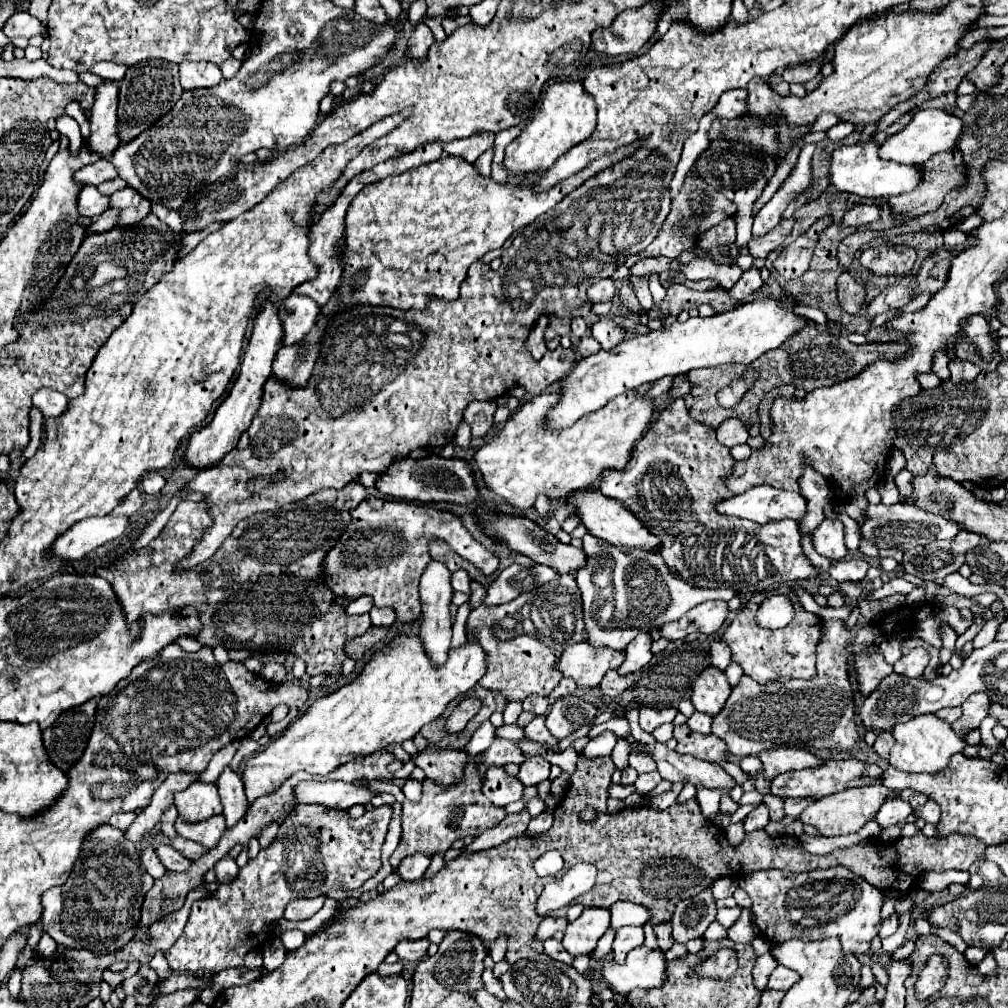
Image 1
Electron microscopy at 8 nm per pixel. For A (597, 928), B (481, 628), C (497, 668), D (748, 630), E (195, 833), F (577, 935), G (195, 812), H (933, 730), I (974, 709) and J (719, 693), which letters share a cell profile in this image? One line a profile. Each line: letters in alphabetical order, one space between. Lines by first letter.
A F
B C
D
E
G
H
I
J

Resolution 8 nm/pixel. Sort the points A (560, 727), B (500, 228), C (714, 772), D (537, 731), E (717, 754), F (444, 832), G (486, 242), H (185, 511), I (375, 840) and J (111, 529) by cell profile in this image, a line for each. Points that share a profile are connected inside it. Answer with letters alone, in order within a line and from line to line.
A
B G
C
D
E
F
H
I
J

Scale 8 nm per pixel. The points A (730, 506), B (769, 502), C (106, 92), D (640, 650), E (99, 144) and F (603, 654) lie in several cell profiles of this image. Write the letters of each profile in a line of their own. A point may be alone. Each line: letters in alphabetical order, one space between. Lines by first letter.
A B
C E
D
F

